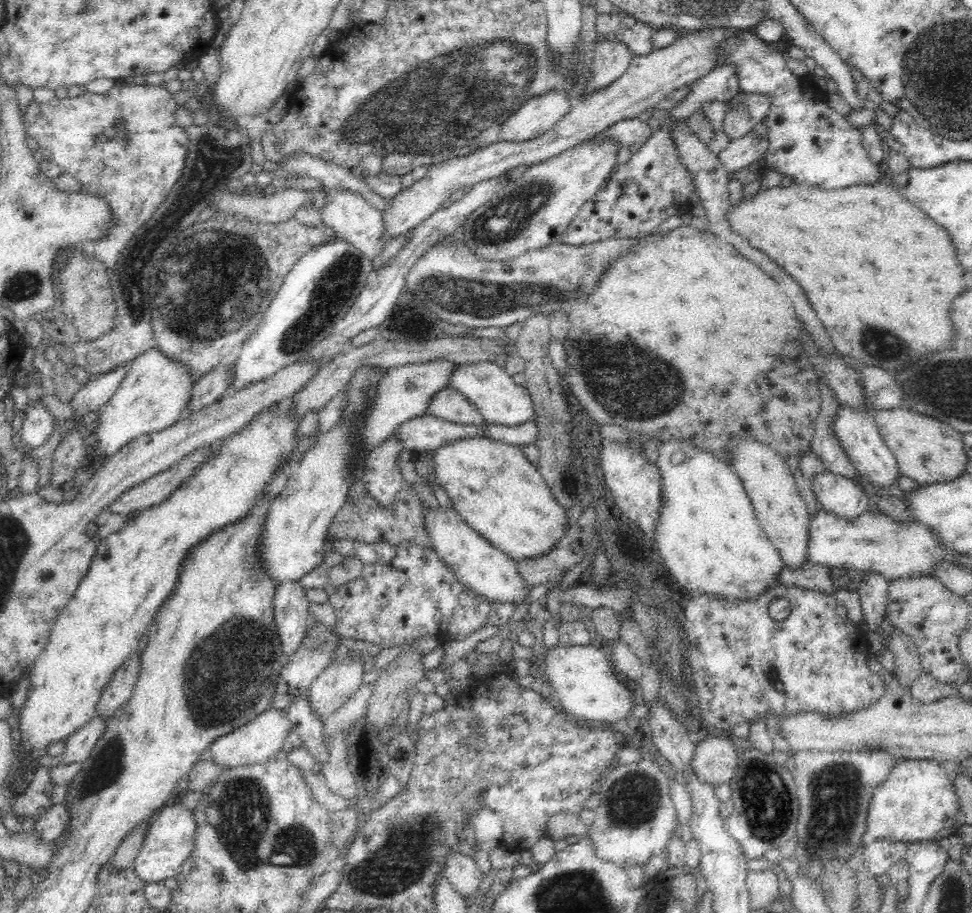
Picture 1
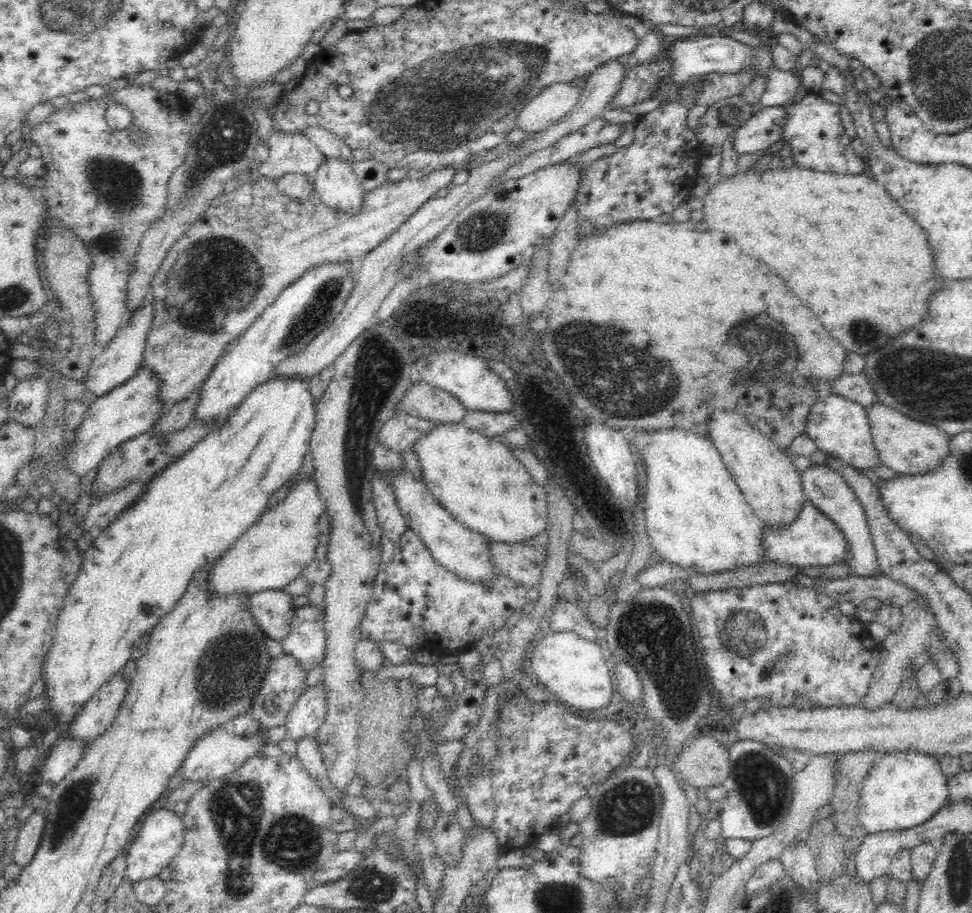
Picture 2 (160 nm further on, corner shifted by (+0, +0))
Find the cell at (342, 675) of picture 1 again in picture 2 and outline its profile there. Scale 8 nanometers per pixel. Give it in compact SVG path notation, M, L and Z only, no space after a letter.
M319 683L304 691L286 714L283 728L286 737L295 743L306 737L314 737L326 714L326 691Z

